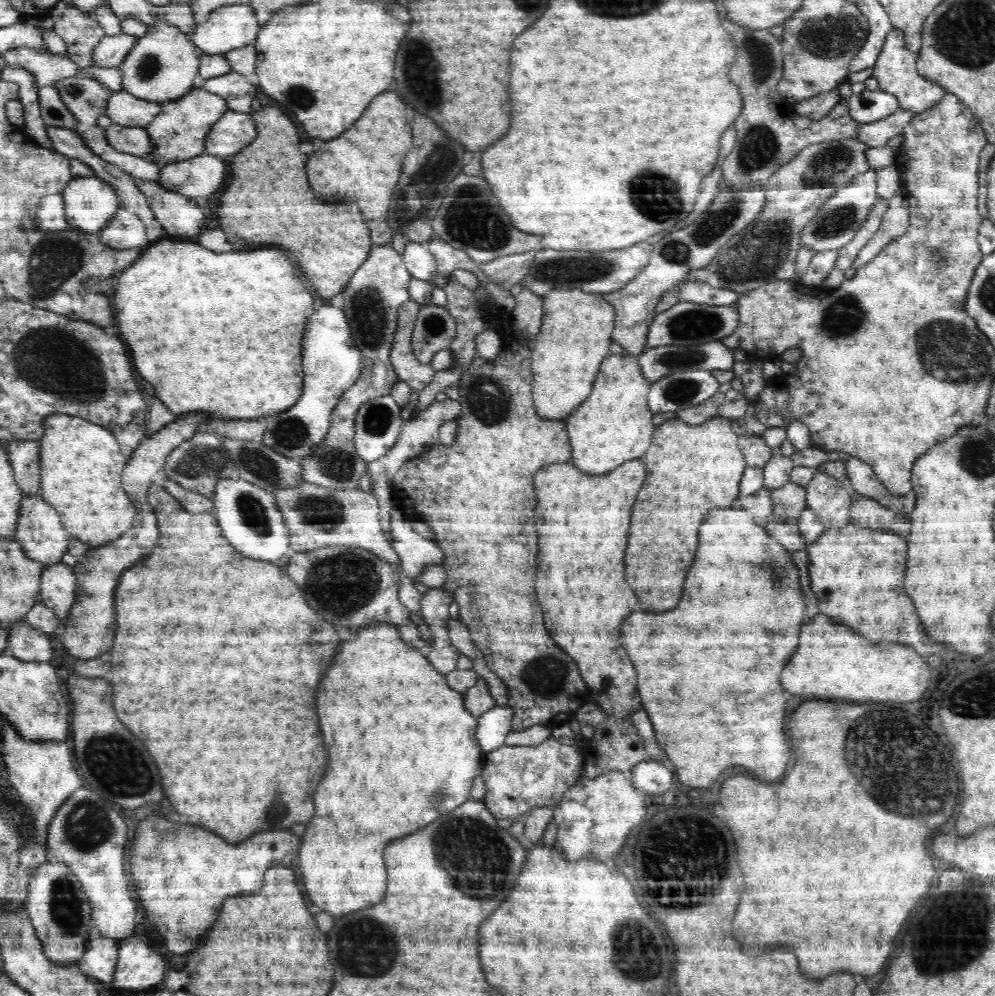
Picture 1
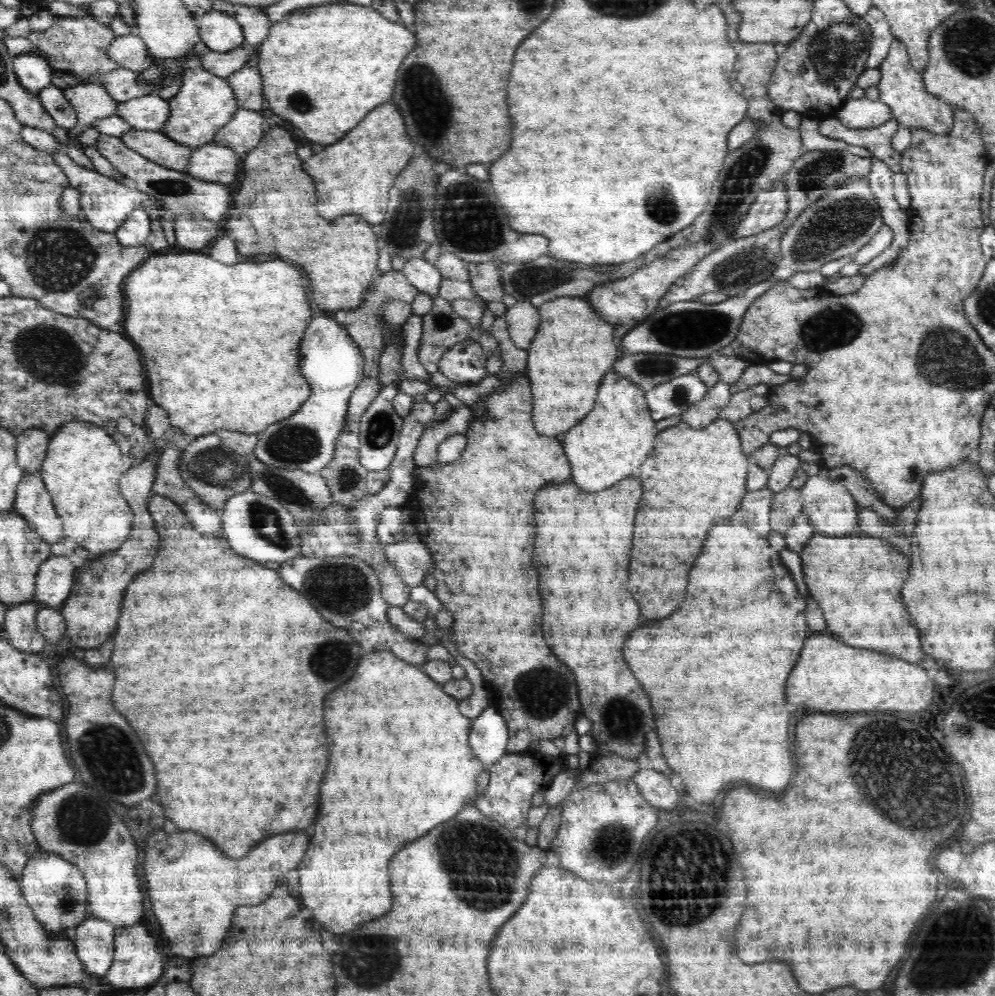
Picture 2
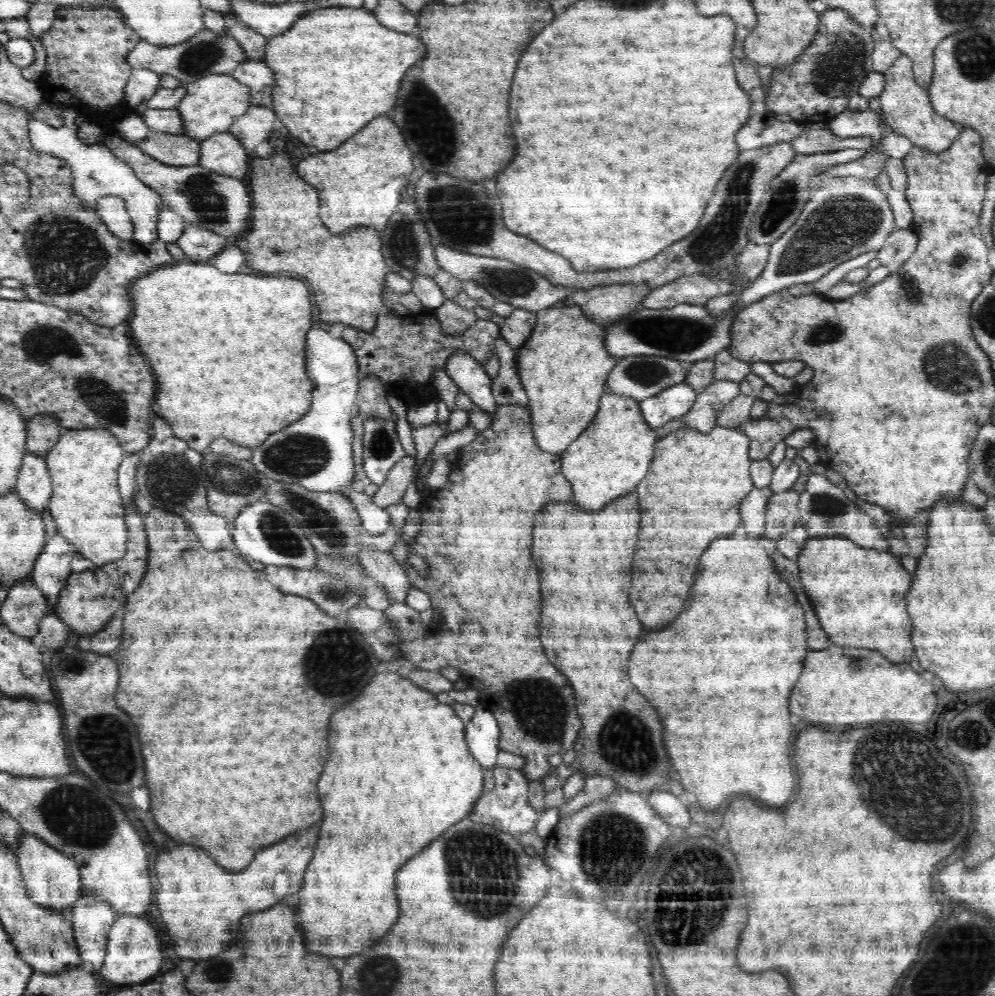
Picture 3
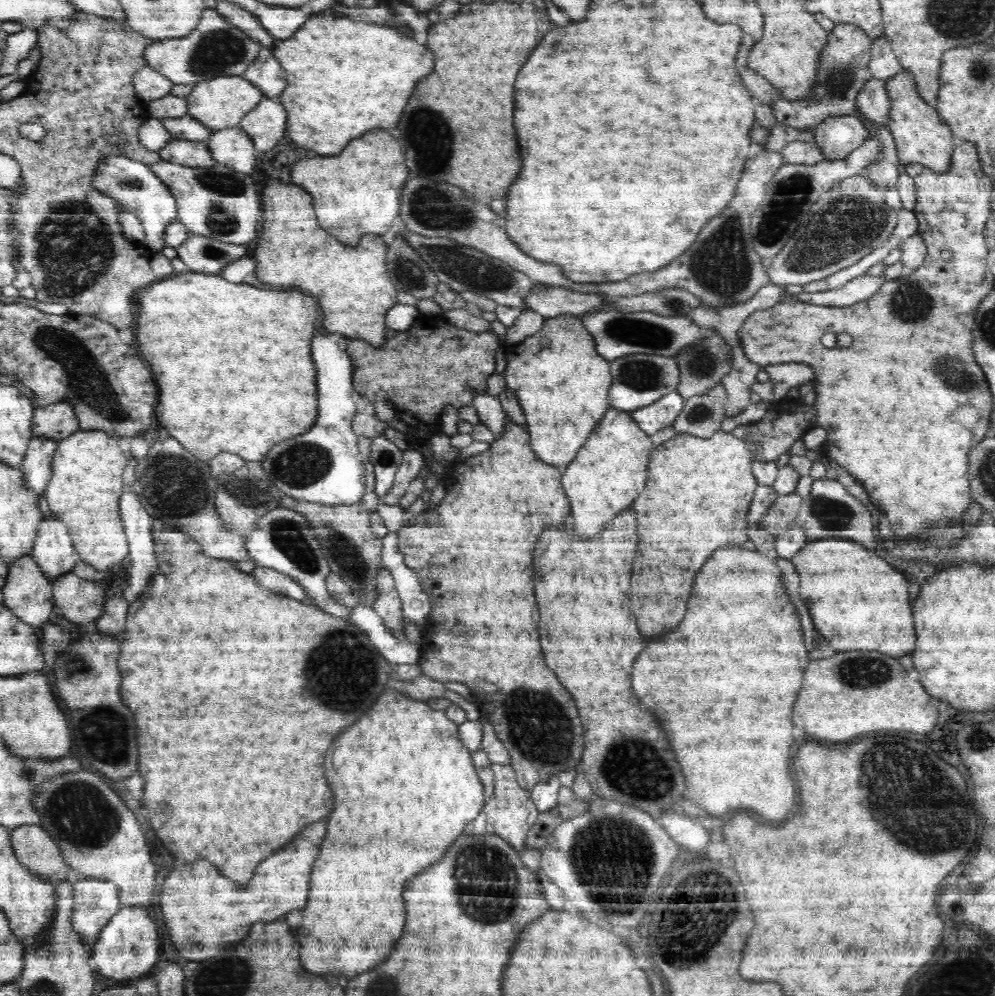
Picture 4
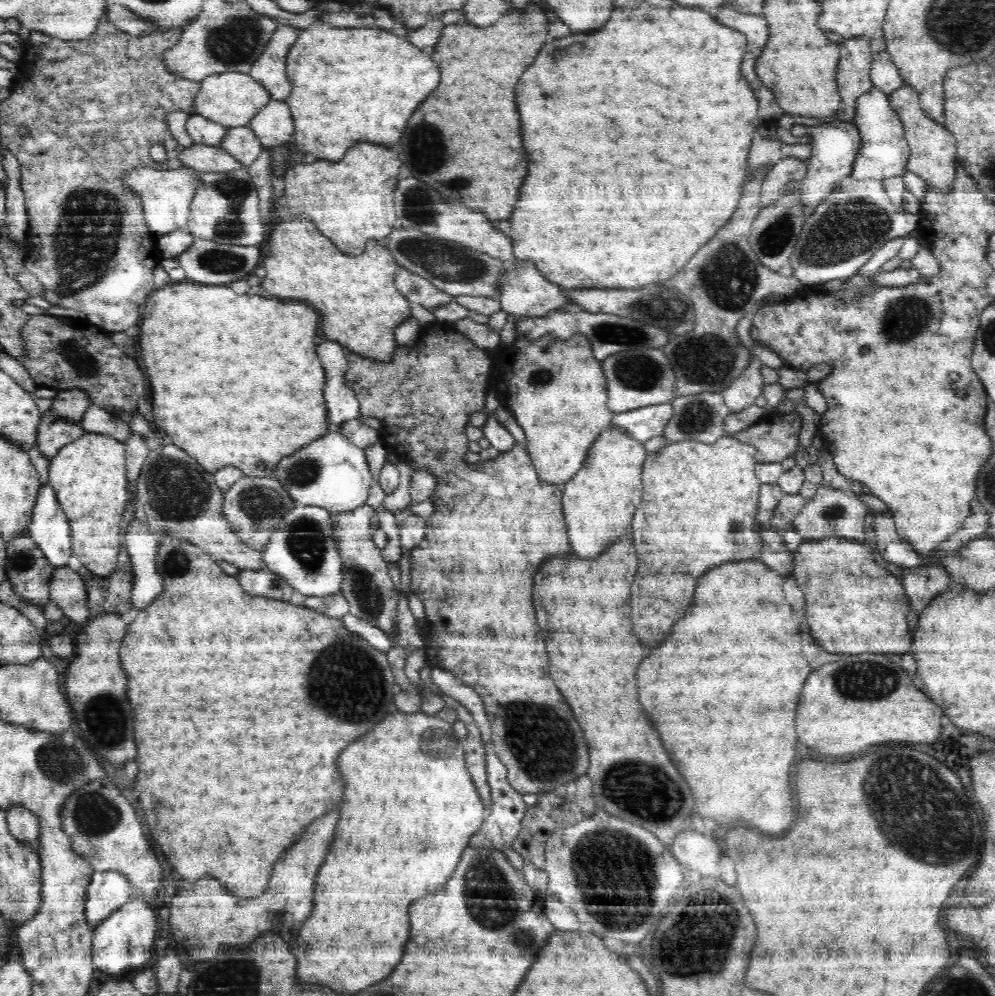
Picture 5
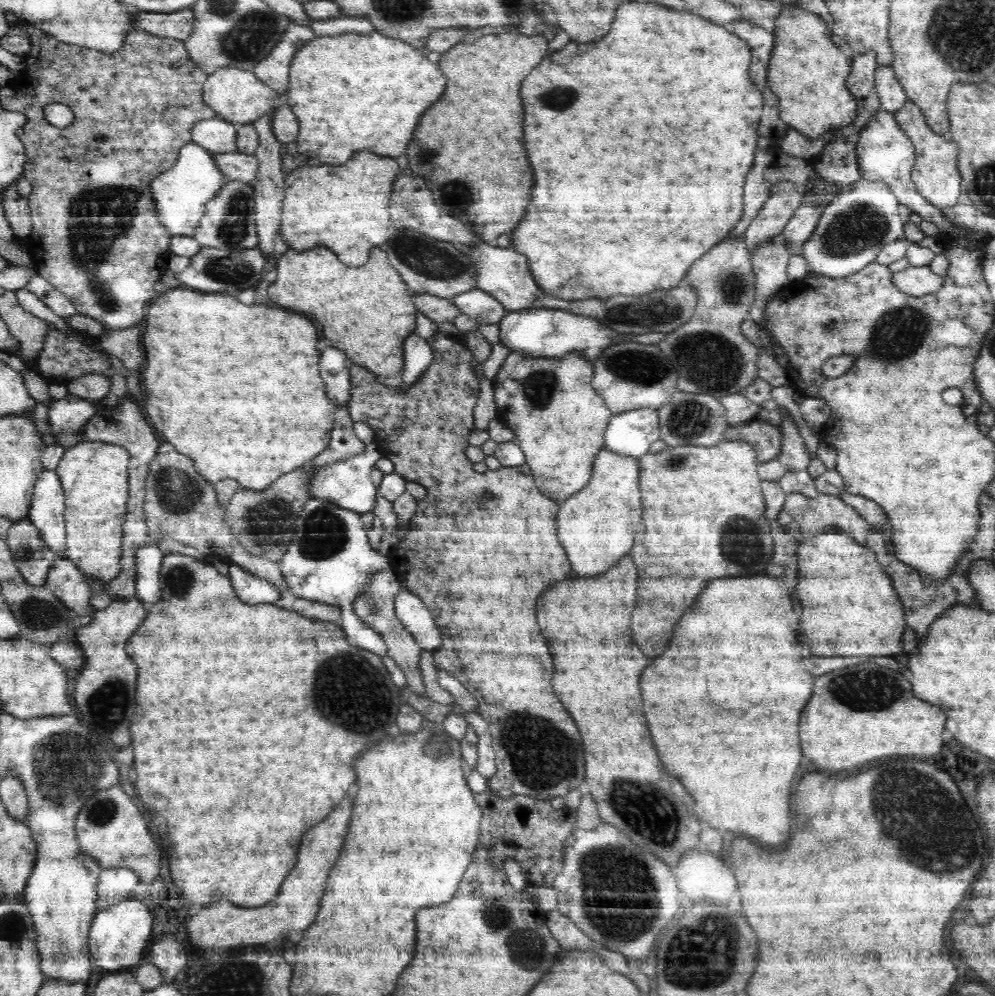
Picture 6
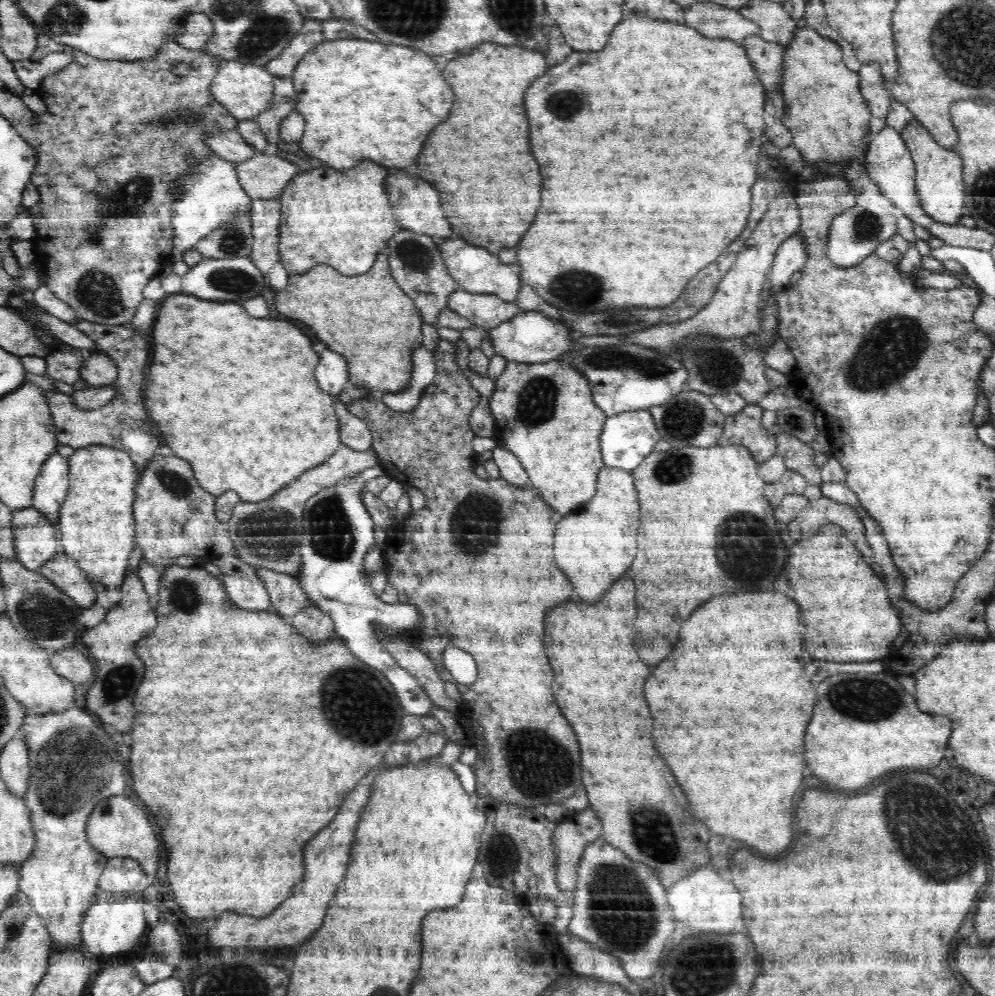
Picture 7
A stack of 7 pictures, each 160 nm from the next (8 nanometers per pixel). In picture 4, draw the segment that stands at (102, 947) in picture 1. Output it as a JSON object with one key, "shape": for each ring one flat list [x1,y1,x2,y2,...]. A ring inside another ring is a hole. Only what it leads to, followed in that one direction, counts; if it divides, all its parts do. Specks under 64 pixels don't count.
{"shape":[[79,876,73,890,72,926,84,943,93,946,102,928,121,907,118,890,106,880]]}

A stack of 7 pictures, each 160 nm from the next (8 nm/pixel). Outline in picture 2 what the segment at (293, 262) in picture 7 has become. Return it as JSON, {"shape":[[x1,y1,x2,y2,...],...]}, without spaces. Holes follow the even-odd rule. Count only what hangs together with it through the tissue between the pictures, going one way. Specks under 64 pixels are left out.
{"shape":[[382,104,374,108,352,132,340,142,314,154,304,162,304,172,314,178,318,212,326,220,336,220,346,214,358,214,371,225,380,224,386,218,388,192,396,182,396,176,413,160,414,144,406,136,404,120,394,104]]}

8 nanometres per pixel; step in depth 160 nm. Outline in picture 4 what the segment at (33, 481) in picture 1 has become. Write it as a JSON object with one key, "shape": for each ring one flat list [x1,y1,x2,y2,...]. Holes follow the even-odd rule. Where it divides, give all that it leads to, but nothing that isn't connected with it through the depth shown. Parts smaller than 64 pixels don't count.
{"shape":[[52,403,33,410,32,436,61,441,73,432,80,431,80,423,72,407,64,403]]}

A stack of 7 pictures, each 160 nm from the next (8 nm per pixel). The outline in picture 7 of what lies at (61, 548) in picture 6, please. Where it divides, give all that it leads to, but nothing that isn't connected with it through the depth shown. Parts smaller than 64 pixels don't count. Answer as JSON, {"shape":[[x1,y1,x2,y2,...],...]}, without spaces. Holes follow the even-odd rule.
{"shape":[[54,451,36,477,32,507,56,528,61,506,68,496,69,483,68,457]]}

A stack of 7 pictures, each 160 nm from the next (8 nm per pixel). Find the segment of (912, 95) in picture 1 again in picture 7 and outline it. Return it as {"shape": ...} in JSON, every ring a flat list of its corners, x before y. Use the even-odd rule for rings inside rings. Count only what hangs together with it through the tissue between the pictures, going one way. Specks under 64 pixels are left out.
{"shape":[[912,118,904,126,901,137,906,144,915,165,915,191,920,205,940,224,959,224,962,209,965,207,965,182,963,181,963,162,956,151,938,145,928,129]]}

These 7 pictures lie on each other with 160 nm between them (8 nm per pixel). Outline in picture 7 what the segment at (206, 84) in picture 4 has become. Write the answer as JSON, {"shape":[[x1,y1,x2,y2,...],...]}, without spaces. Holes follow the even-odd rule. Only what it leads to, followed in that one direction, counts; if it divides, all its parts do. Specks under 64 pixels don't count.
{"shape":[[222,61,212,80,210,91,216,98,216,102,226,107,230,115,241,120,254,119,264,110,273,105,274,89,273,78,275,76,264,70,264,66,246,64,240,61]]}

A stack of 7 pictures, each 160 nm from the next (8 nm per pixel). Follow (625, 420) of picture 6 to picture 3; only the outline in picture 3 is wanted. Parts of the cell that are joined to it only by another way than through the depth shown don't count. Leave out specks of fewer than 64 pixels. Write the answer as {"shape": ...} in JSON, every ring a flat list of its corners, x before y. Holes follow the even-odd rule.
{"shape":[[680,382,656,393,656,396,642,400,639,407,643,419,650,425,650,428,656,429,670,420,687,414,697,396,697,392,691,386]]}

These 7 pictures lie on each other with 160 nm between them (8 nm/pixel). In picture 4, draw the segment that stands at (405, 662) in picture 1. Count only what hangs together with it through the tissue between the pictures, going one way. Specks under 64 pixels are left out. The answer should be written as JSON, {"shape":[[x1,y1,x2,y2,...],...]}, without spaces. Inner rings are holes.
{"shape":[[384,692,378,702,370,708,366,716,362,716,354,726,350,726,344,734,340,734,334,742,332,748,328,748,326,756,326,780,334,792,336,808,328,818,328,834,324,838,324,844,320,848,320,856,312,868,312,882,310,882,310,896,308,904,302,910,302,924,298,928,298,942,300,942,300,962,308,972,316,974,332,974,336,978,352,978,358,976,360,972,368,972,368,968,376,968,380,960,386,960,386,956,392,954,392,946,370,946,370,944,394,944,400,940,402,930,404,930,404,884,416,876,416,872,424,872,428,864,434,864,448,852,452,842,460,838,460,832,464,832,467,824,476,820,480,810,485,804,484,787,480,777,477,775,475,764,472,762,472,754,469,748,464,746,460,740,459,725,452,722,447,713,434,710,424,701,416,701,411,697,406,697,398,692]]}

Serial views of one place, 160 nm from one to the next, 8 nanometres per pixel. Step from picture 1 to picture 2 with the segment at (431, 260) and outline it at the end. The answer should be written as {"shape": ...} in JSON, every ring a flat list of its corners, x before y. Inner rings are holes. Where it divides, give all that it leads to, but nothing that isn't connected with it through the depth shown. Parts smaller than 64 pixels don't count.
{"shape":[[412,258,404,264,403,274,406,276,408,283,415,286,419,292,429,294,432,298,438,296,443,277,435,265,421,258]]}

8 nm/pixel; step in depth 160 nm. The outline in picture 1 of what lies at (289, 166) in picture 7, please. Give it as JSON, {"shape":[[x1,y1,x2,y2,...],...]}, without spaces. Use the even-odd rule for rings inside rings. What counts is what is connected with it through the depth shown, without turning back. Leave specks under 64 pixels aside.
{"shape":[[110,123,104,127,104,136,108,143,118,152,152,159,153,143,148,138,146,129,142,127,125,127]]}

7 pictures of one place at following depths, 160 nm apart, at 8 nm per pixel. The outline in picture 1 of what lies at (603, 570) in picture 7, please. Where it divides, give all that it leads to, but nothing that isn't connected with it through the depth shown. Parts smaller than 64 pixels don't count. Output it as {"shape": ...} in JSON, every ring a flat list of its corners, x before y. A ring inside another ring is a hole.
{"shape":[[608,354,600,366,590,398,564,420,572,446,572,463,580,472,600,476,612,472,624,460,636,460,636,456,642,458,646,454,656,427,647,401,650,386,635,355]]}

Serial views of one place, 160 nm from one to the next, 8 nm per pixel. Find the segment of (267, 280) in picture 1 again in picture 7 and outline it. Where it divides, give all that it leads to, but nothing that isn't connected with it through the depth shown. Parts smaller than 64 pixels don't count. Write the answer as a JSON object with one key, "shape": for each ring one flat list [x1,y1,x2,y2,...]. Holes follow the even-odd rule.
{"shape":[[174,293,166,296,160,303,158,310,158,318,155,318,154,330,154,354,152,354,152,364,150,364,150,372,148,372,148,380,146,380,146,390,143,390,144,404,146,410,160,430,162,440,172,446,174,453,183,459,190,460,190,464,194,466,196,472,196,480,200,482,200,486,206,492,212,493,218,497,224,494,226,490,233,490,239,494,242,502,260,502,270,498,276,491,282,490,284,486,288,486,290,482,296,480,296,476,304,474,304,470,310,470,322,462,326,462,336,448,340,446,339,439,340,422,335,413,334,400,331,394,326,394,314,376,314,368,318,364,318,354,312,350,312,340,296,326,292,326,290,322,282,322,282,320,272,320,272,318,252,318,250,314,244,312,242,306,234,304,234,302,224,302,224,300,204,300,186,293]]}

